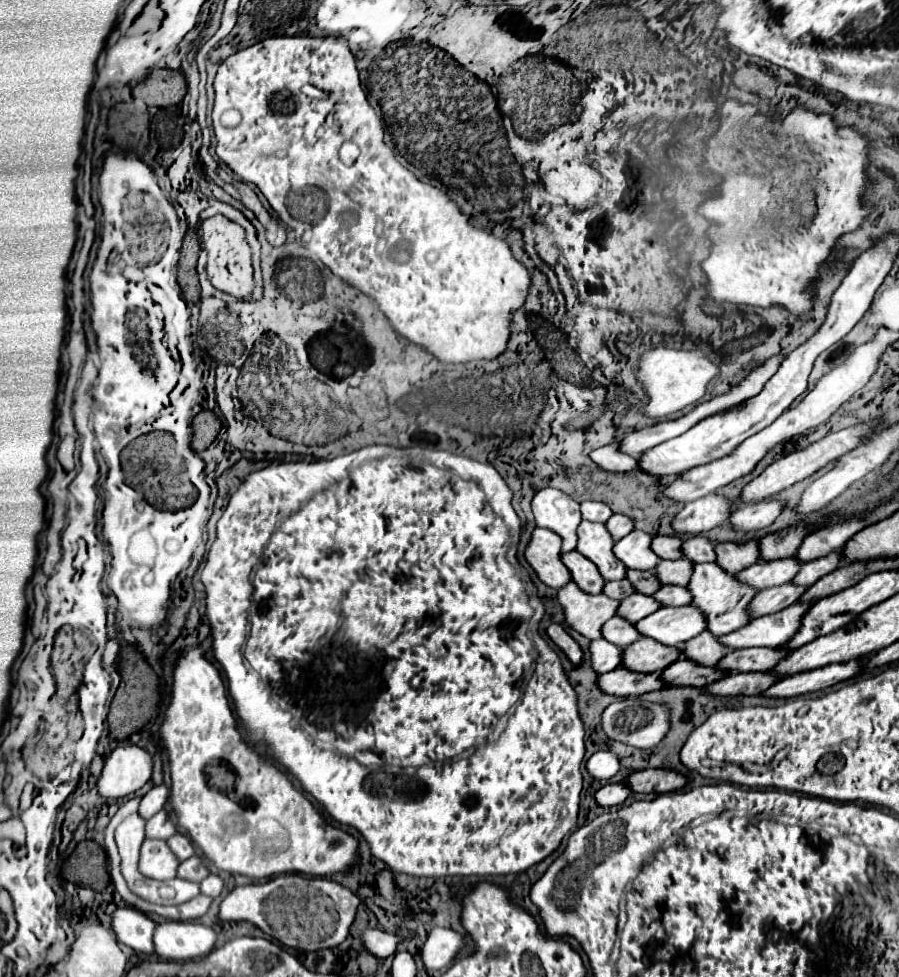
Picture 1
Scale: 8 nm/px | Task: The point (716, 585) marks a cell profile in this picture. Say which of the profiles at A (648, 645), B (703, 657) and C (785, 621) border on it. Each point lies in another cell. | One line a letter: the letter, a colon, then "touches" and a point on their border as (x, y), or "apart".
A: apart
B: touches (713, 633)
C: touches (735, 630)

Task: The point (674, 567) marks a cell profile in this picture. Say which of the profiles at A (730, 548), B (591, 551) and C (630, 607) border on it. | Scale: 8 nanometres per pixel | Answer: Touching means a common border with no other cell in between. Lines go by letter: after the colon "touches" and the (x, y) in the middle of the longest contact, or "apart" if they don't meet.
A: apart
B: apart
C: apart

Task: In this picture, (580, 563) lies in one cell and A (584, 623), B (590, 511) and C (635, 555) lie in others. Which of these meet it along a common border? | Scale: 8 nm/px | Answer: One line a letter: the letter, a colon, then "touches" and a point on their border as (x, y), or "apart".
A: touches (584, 589)
B: apart
C: apart

